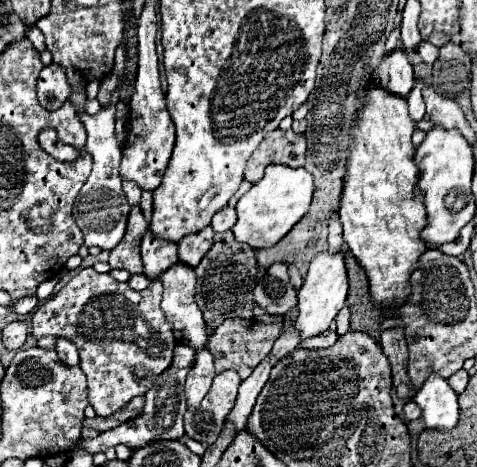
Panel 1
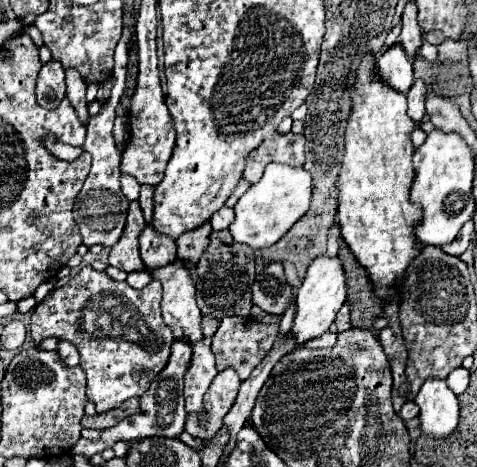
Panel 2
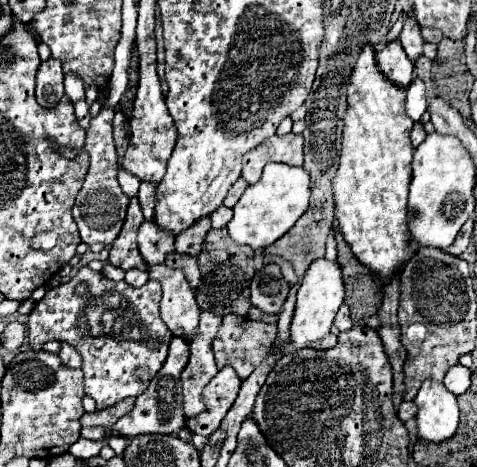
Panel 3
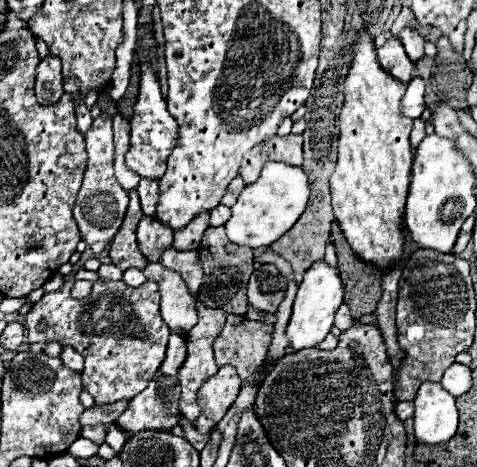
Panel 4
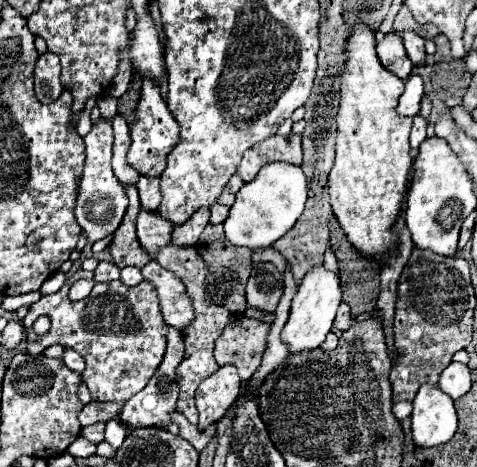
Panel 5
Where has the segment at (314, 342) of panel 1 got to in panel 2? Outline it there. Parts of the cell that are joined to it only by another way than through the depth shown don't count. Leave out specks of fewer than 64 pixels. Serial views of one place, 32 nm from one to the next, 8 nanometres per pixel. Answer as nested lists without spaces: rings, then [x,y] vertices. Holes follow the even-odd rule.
[[[326,332],[324,336],[306,342],[308,348],[332,348],[336,344],[336,334],[334,332]]]

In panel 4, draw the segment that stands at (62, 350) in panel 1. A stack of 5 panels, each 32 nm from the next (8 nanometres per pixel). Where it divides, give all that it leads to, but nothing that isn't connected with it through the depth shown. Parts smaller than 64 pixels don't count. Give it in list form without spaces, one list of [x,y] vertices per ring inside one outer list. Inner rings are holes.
[[[64,346],[64,350],[62,350],[60,358],[62,358],[62,362],[64,362],[68,368],[82,372],[82,368],[84,368],[84,360],[82,360],[82,356],[80,356],[80,354],[78,354],[74,348]]]

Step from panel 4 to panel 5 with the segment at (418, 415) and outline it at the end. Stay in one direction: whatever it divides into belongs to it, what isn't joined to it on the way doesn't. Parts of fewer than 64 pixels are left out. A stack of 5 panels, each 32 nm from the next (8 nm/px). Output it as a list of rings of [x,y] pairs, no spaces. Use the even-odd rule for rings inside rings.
[[[424,384],[412,404],[414,410],[410,420],[414,446],[444,446],[456,432],[456,410],[452,398],[438,386]]]

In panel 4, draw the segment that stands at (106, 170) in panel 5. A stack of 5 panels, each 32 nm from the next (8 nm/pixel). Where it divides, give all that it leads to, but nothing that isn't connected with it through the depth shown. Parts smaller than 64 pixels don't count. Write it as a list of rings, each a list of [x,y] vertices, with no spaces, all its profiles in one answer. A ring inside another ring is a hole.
[[[100,114],[92,122],[92,128],[86,132],[86,152],[88,152],[88,166],[84,172],[82,188],[76,198],[74,206],[74,218],[78,222],[80,234],[88,244],[94,244],[98,240],[110,242],[114,234],[118,232],[122,218],[128,208],[128,194],[126,190],[118,184],[112,168],[114,160],[114,144],[112,144],[112,118],[108,114]]]

